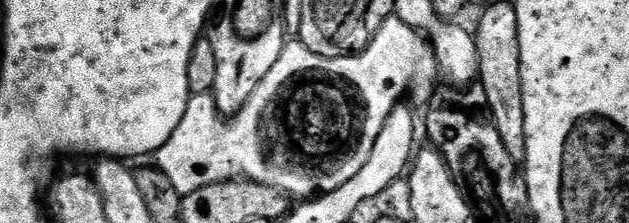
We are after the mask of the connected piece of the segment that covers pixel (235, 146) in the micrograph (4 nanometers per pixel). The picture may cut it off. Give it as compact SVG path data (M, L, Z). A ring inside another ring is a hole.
M395 17L389 18L382 27L378 29L378 33L372 38L372 42L360 54L340 56L337 59L316 56L299 41L285 42L284 48L288 51L292 51L292 55L284 55L284 59L278 57L273 68L270 69L269 73L266 73L266 77L264 77L262 81L258 83L257 88L254 89L253 96L251 96L247 102L250 105L248 111L242 108L242 110L240 110L237 115L233 116L229 122L221 115L220 110L217 109L214 95L210 93L200 94L200 103L194 103L190 99L188 100L186 111L179 121L177 128L174 129L174 133L170 135L170 140L166 141L164 146L160 147L154 155L156 166L162 169L166 177L170 178L170 181L174 184L174 189L177 189L182 197L194 193L197 189L202 189L205 185L223 183L228 179L241 178L247 178L255 183L264 184L268 188L276 188L296 201L307 201L313 198L312 189L314 189L314 185L324 187L324 193L330 192L330 187L334 189L341 188L342 185L346 185L347 181L350 181L351 178L358 175L362 170L362 165L366 165L366 161L370 161L370 157L374 153L374 141L378 141L378 133L382 133L382 125L386 125L386 117L390 117L392 110L403 100L400 98L402 98L408 90L412 90L413 93L416 94L417 101L420 102L421 105L424 105L431 100L438 87L438 82L436 83L436 77L438 78L436 55L432 50L432 44L430 44L428 39L420 34L419 31L415 31L410 25L404 24L400 19ZM310 67L324 67L325 70L337 71L340 75L346 75L356 80L356 83L360 84L360 87L363 88L364 93L370 96L368 104L371 104L371 118L368 120L367 138L364 139L364 144L361 144L361 149L357 152L356 157L352 159L342 171L336 173L336 179L314 179L314 177L304 175L304 173L300 173L300 171L288 169L288 167L280 165L280 163L268 163L268 161L262 159L260 149L256 149L256 147L258 147L258 141L256 141L256 119L258 119L258 113L264 109L264 103L270 101L270 97L272 97L272 95L276 93L276 89L286 81L286 77L294 75L296 71L310 69Z

